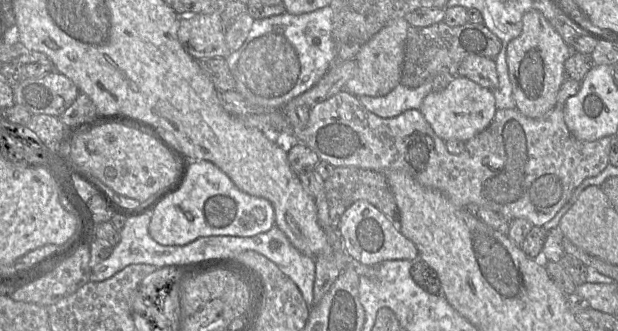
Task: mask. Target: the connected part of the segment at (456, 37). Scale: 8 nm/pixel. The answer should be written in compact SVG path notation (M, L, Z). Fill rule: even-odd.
M443 21L428 27L409 25L404 46L400 84L416 88L433 78L441 71L457 76L459 65L469 57L485 57L495 60L502 47L500 39L483 23L466 22L459 27L450 27Z

